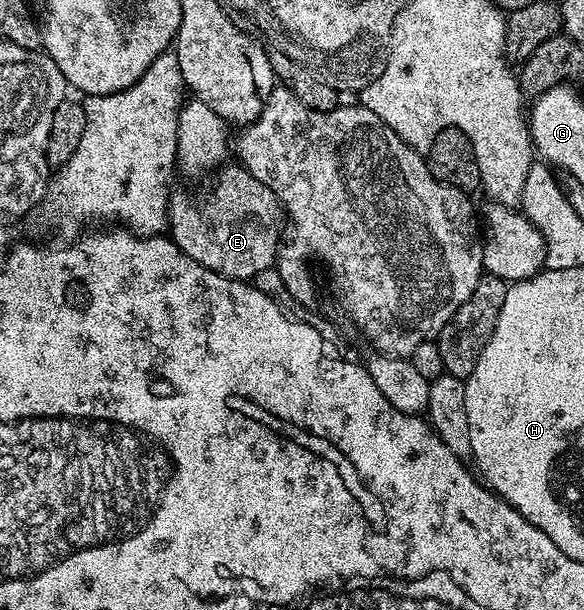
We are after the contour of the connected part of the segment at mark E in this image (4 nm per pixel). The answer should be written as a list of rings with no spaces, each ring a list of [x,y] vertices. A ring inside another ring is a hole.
[[[241,163],[223,164],[214,178],[214,188],[195,196],[190,192],[171,191],[168,235],[192,262],[200,262],[200,266],[229,280],[253,281],[260,270],[275,267],[278,246],[283,239],[283,205],[278,203],[276,194],[272,194],[264,182],[252,178]]]

